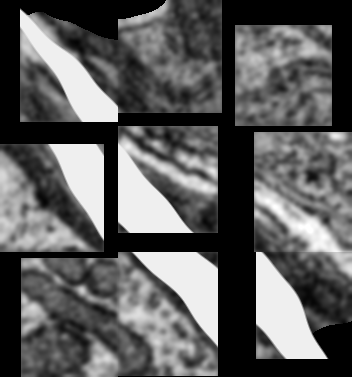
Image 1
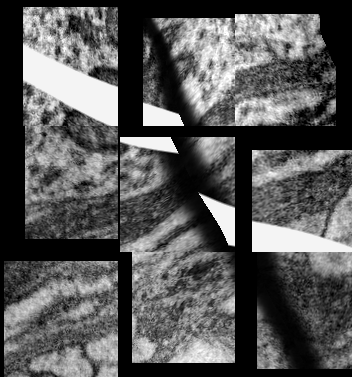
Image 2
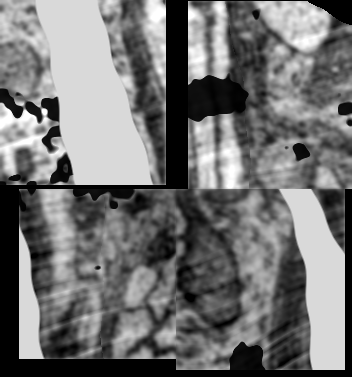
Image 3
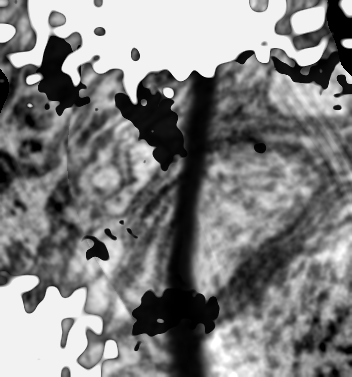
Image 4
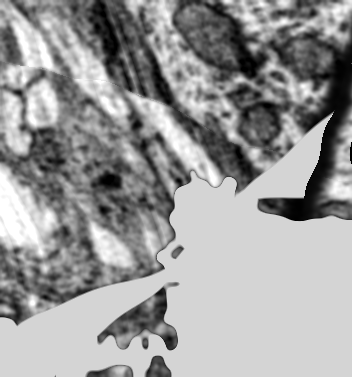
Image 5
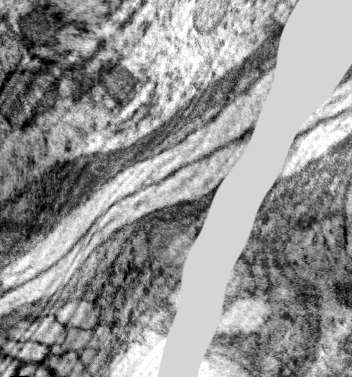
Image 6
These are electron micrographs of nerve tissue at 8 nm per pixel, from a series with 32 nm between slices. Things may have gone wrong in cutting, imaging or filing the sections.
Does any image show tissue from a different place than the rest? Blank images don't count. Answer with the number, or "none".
4

